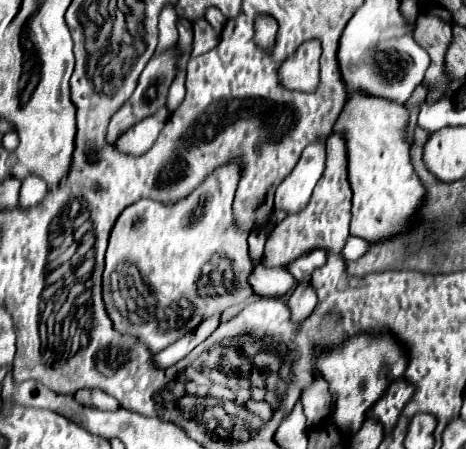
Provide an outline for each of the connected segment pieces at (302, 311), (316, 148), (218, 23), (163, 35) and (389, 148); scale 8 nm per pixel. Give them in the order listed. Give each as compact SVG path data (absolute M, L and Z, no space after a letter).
M308 281L298 283L292 297L288 299L292 323L304 323L306 321L306 317L314 311L314 299L316 299L316 293L314 293L312 285Z
M324 143L308 145L302 151L296 167L290 171L290 175L276 189L274 207L284 213L302 211L302 207L312 197L312 191L314 191L318 179L322 177L324 161L326 161Z
M210 7L208 11L206 11L206 19L208 19L208 23L220 33L222 29L224 29L224 25L226 25L226 17L224 17L224 13L218 9L218 7Z
M174 5L172 7L164 7L162 13L160 13L160 23L158 23L158 29L160 29L160 37L158 37L158 47L156 47L156 55L164 53L166 49L172 49L176 45L176 39L178 39L178 33L176 33L176 9Z
M354 91L334 123L334 131L344 135L348 151L348 179L354 193L350 233L366 241L404 231L422 203L424 187L410 163L410 145L404 135L406 121L408 113L400 103Z

